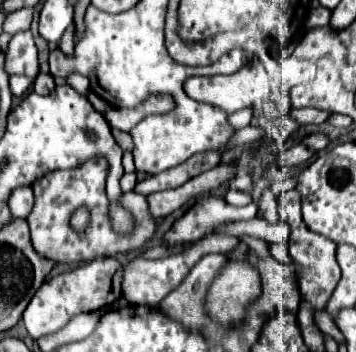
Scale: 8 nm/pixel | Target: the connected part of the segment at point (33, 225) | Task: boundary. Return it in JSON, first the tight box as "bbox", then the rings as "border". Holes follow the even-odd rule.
{"bbox":[28,158,158,264],"border":[[[104,158],[104,160],[86,160],[84,164],[72,170],[54,170],[50,172],[50,176],[44,176],[32,184],[36,204],[32,216],[28,216],[28,224],[32,232],[32,246],[40,256],[56,264],[78,264],[82,260],[92,260],[96,256],[112,256],[118,252],[126,254],[132,250],[142,250],[144,244],[154,236],[158,226],[148,210],[146,196],[136,192],[126,192],[122,196],[126,208],[136,216],[138,222],[136,232],[128,238],[120,238],[112,232],[106,214],[106,176],[108,176],[108,160]],[[78,206],[86,206],[92,214],[92,222],[86,236],[74,234],[74,230],[68,224],[70,214]]]}

